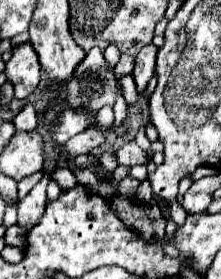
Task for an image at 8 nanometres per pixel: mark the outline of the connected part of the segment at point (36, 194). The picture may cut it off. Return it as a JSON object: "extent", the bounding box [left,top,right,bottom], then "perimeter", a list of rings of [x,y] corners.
{"extent":[18,175,50,229],"perimeter":[[[44,175],[40,179],[40,183],[24,197],[18,201],[18,227],[24,227],[24,229],[32,229],[40,217],[44,215],[44,207],[46,207],[46,185],[48,185],[50,177]]]}

